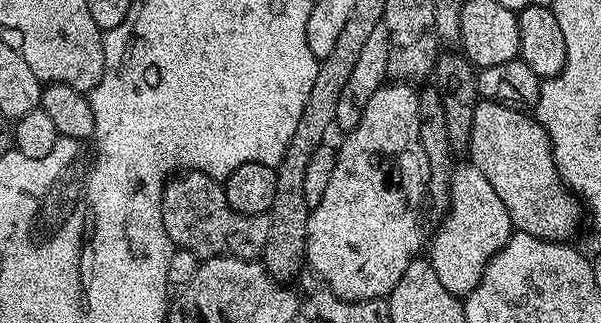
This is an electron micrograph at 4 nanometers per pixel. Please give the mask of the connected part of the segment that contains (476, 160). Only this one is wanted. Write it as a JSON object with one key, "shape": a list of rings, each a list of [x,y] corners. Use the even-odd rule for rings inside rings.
{"shape":[[[481,100],[475,106],[467,156],[473,167],[478,168],[483,174],[483,178],[491,182],[495,194],[499,194],[499,202],[507,206],[507,214],[516,231],[526,232],[544,240],[572,241],[572,236],[576,234],[577,227],[581,224],[581,216],[583,220],[583,204],[566,185],[562,184],[561,175],[557,173],[553,161],[553,147],[549,136],[537,119],[516,108],[508,108],[490,100]]]}

